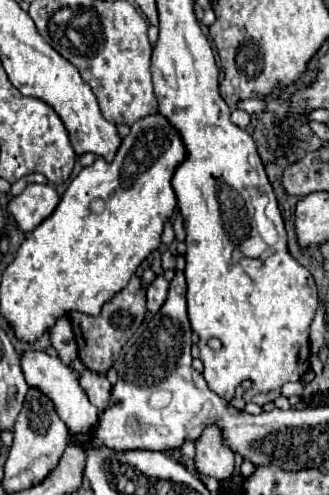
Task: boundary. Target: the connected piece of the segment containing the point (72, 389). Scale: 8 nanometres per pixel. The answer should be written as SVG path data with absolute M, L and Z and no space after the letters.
M39 350L23 352L19 354L19 360L27 384L39 386L39 390L43 390L55 402L55 408L59 410L59 416L63 418L71 434L79 434L79 438L87 438L87 430L91 430L91 422L95 422L95 418L99 416L99 408L95 408L89 402L89 398L79 386L79 370L83 370L83 364L75 360L71 366L63 366L63 362L59 362L57 356L49 356L47 352L39 352Z

